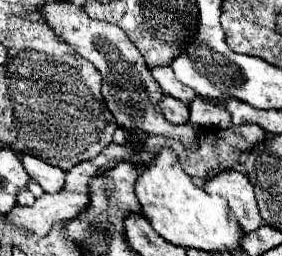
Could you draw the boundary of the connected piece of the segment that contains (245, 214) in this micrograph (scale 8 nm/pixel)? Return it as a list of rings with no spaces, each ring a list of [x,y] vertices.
[[[223,171],[213,179],[205,181],[203,189],[207,193],[217,193],[227,199],[229,215],[239,223],[239,227],[249,233],[261,227],[261,217],[257,201],[253,195],[253,185],[239,171]]]

